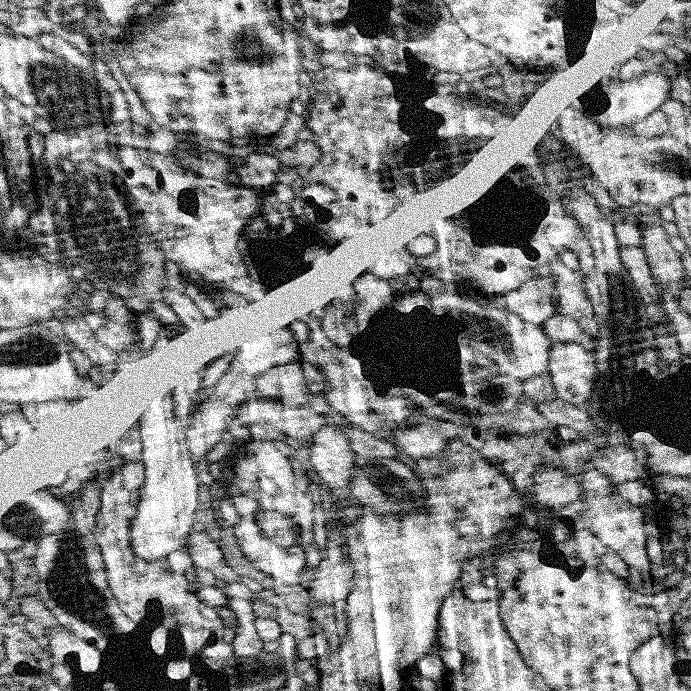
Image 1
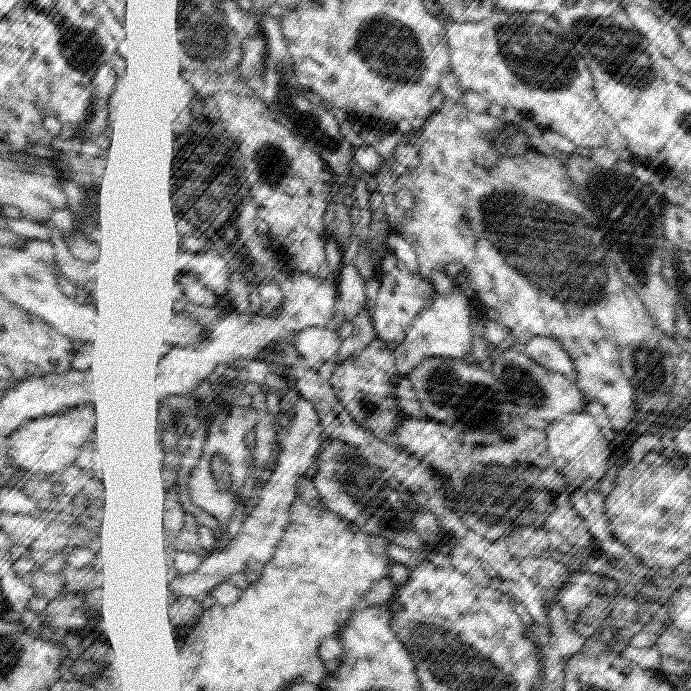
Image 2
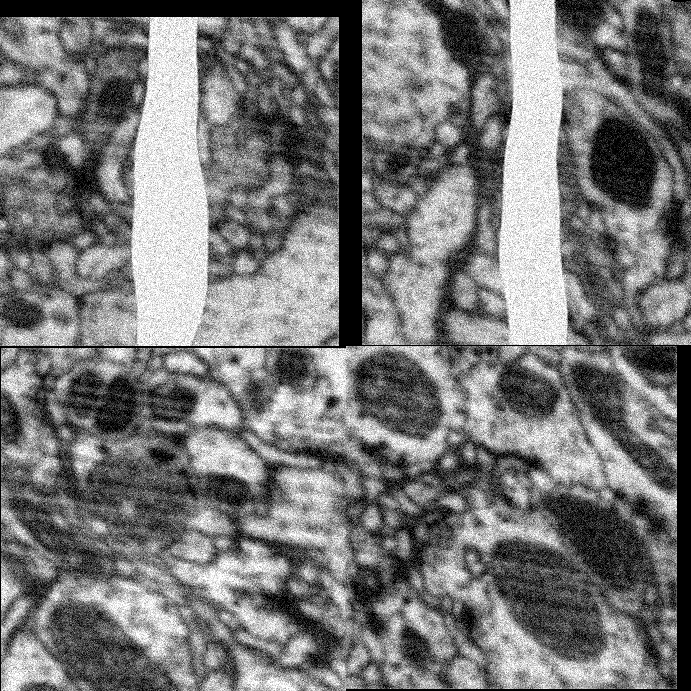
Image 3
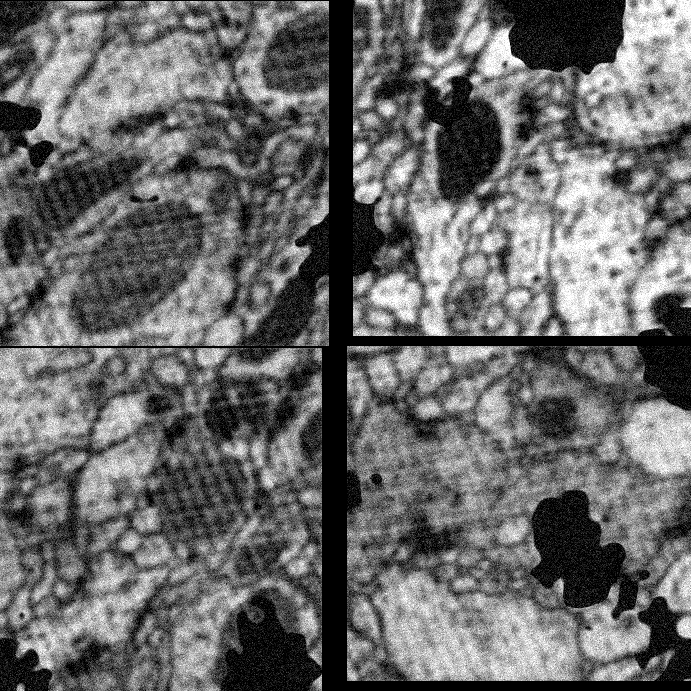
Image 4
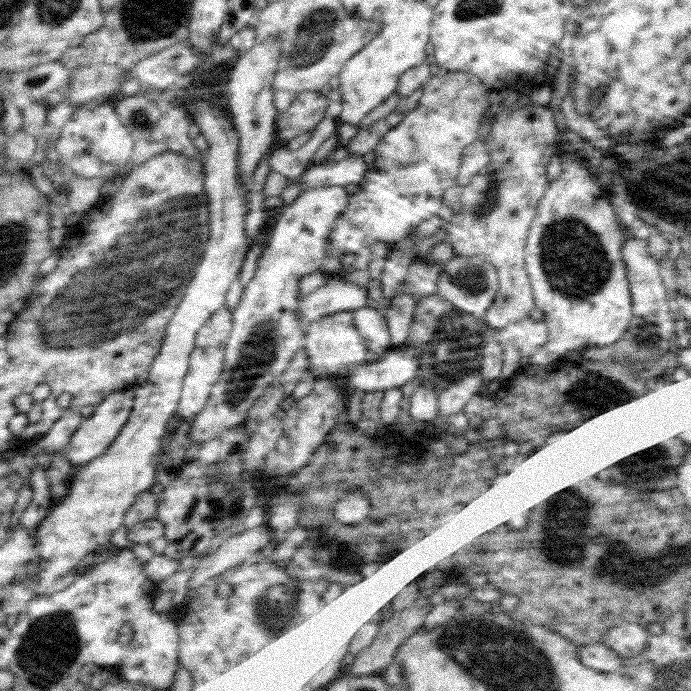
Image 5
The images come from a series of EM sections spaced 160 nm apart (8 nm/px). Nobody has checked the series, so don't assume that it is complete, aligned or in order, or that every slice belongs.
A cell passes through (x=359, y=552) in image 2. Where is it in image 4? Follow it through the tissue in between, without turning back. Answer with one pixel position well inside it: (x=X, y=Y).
(x=502, y=656)

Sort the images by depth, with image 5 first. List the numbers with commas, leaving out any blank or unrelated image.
5, 4, 3, 2, 1

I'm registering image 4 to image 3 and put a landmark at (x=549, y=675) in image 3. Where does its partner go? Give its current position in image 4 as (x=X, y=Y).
(x=147, y=333)

